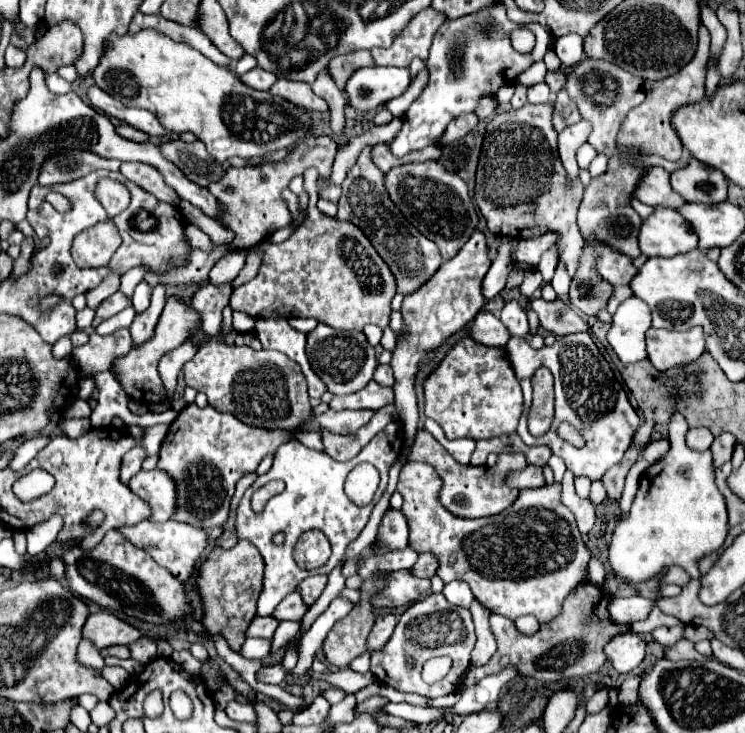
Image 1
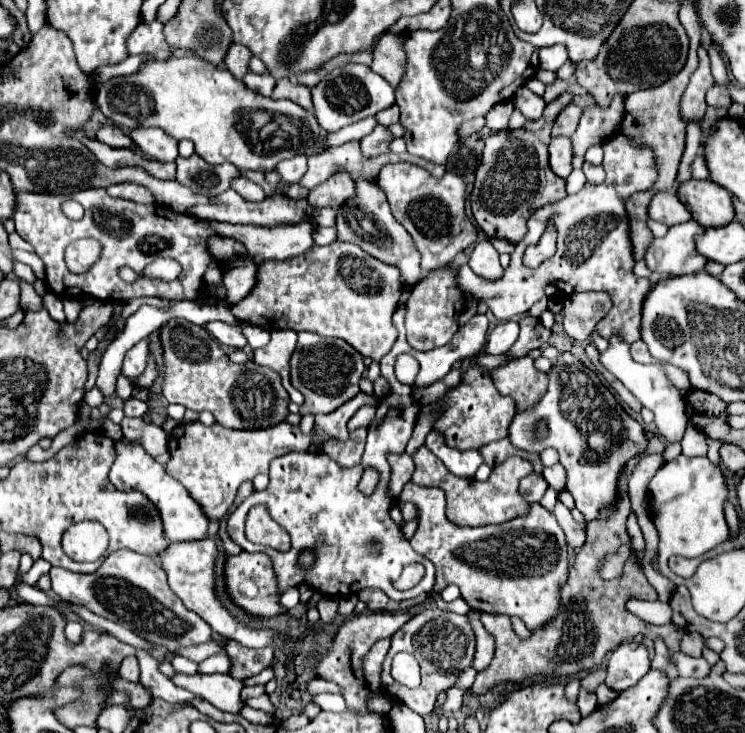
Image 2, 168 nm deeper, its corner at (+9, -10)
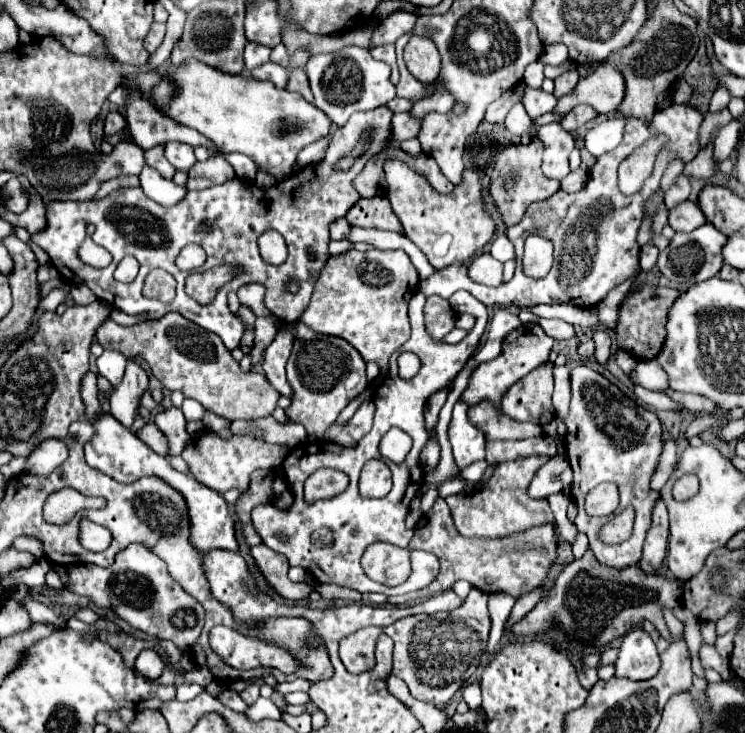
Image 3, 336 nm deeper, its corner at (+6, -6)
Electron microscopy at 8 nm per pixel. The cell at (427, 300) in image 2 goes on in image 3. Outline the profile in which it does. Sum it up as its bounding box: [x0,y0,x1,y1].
[425,295,457,341]

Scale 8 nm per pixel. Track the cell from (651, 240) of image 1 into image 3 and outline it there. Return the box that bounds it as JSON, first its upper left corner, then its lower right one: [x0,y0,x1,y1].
[657,223,725,287]

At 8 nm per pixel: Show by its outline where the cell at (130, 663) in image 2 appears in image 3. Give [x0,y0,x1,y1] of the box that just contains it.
[135,649,163,677]

